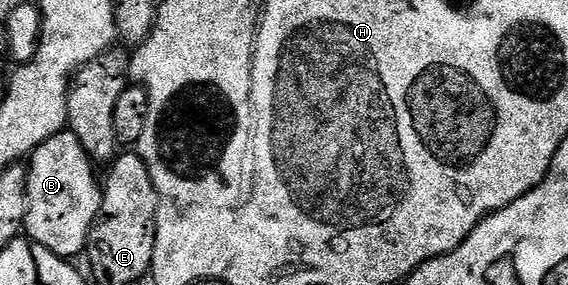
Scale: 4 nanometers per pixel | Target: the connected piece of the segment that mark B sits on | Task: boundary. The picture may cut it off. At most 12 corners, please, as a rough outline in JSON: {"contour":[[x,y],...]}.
{"contour":[[64,131],[26,166],[26,236],[75,259],[103,205]]}

